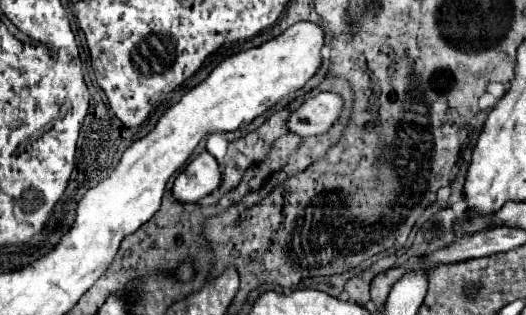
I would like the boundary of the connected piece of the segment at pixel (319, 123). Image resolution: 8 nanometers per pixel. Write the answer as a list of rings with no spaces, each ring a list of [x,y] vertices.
[[[317,93],[289,117],[289,129],[301,137],[323,135],[335,125],[341,111],[343,97],[339,93]]]

